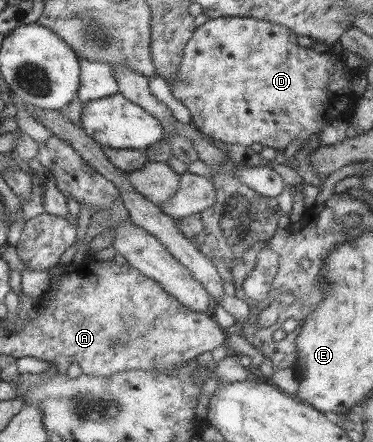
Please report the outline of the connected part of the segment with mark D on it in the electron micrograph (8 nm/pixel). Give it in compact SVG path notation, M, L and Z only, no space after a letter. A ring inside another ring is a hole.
M220 17L195 28L185 44L179 71L167 86L173 98L187 108L197 131L223 143L243 147L260 143L281 151L293 139L301 139L303 145L313 136L320 138L327 122L348 116L357 96L351 91L353 72L343 67L340 51L321 53L299 46L296 32L288 27L253 18Z

